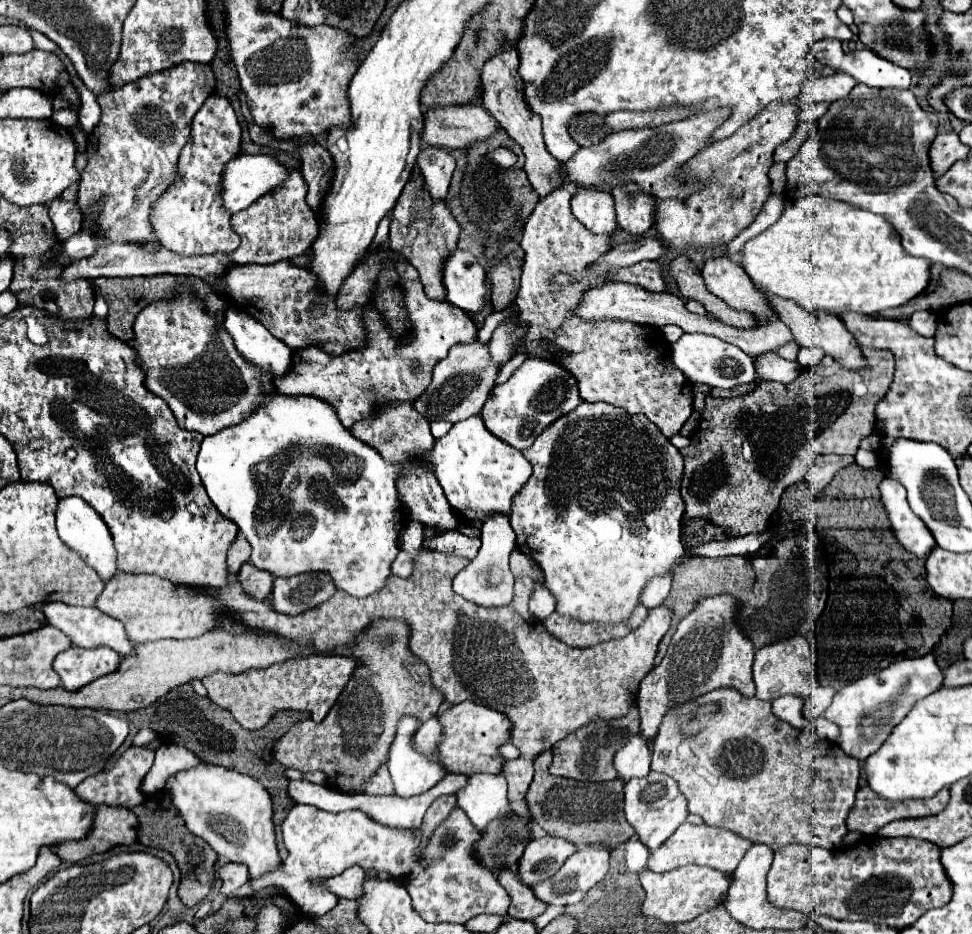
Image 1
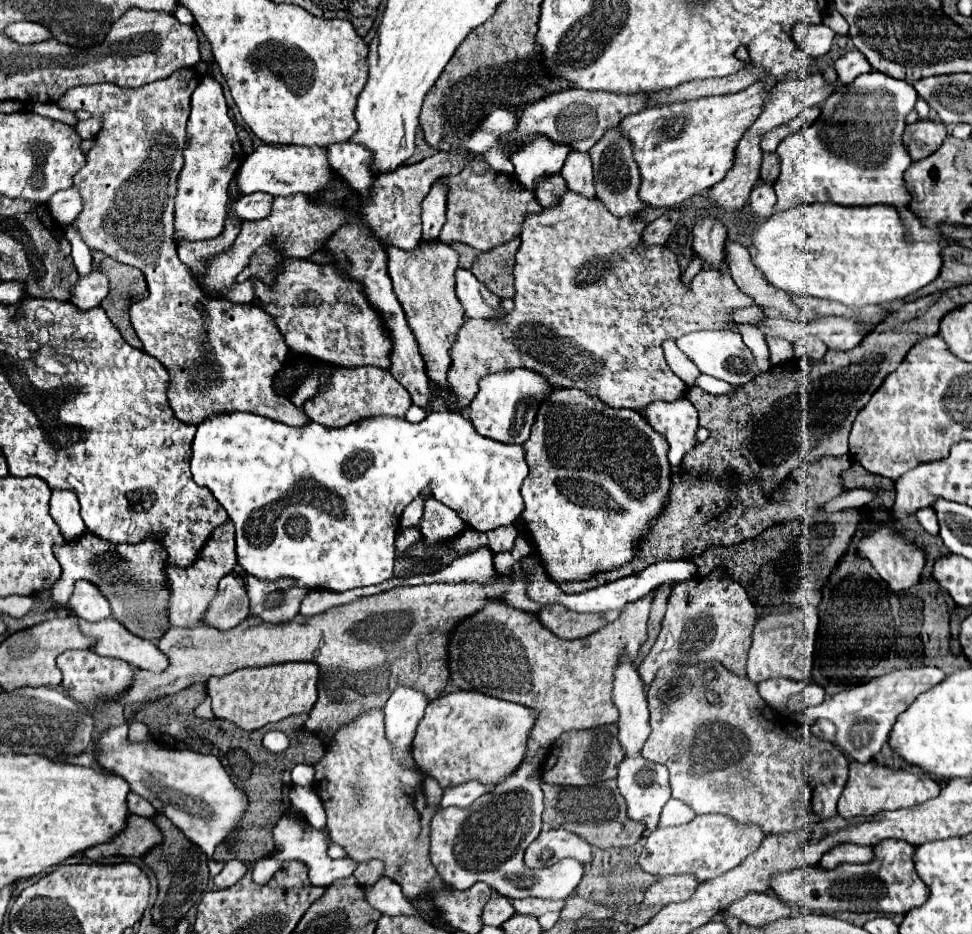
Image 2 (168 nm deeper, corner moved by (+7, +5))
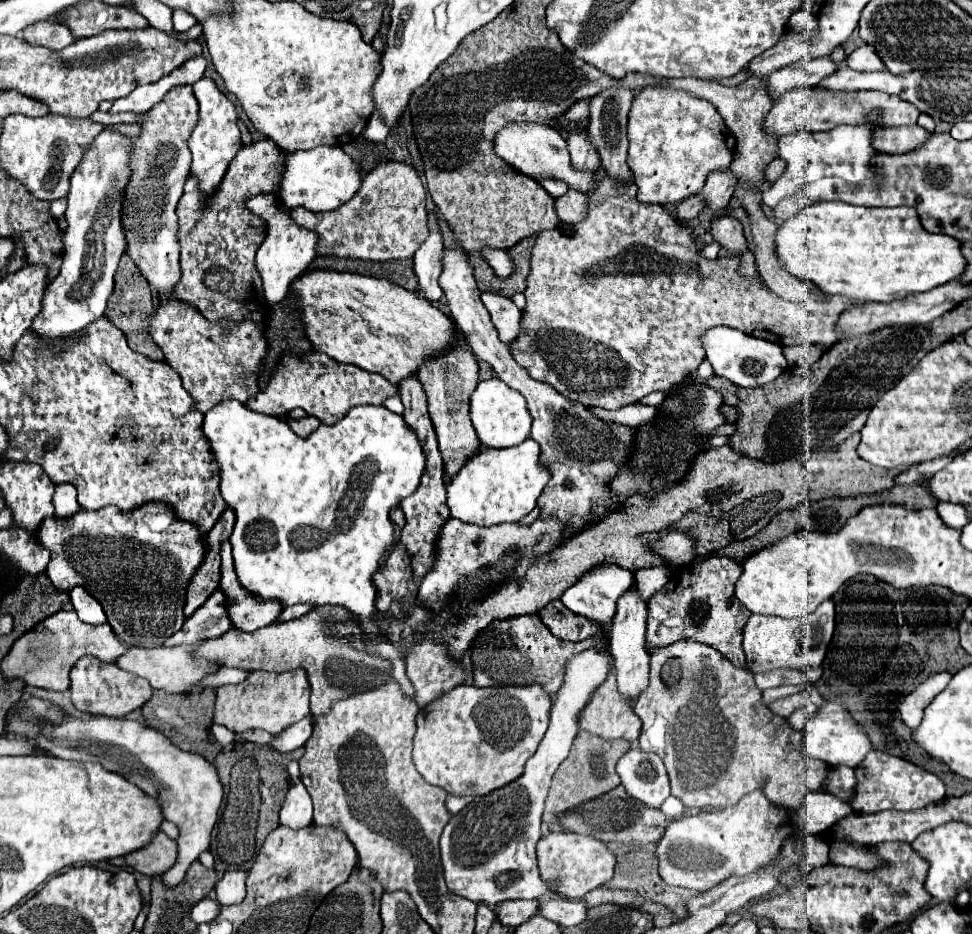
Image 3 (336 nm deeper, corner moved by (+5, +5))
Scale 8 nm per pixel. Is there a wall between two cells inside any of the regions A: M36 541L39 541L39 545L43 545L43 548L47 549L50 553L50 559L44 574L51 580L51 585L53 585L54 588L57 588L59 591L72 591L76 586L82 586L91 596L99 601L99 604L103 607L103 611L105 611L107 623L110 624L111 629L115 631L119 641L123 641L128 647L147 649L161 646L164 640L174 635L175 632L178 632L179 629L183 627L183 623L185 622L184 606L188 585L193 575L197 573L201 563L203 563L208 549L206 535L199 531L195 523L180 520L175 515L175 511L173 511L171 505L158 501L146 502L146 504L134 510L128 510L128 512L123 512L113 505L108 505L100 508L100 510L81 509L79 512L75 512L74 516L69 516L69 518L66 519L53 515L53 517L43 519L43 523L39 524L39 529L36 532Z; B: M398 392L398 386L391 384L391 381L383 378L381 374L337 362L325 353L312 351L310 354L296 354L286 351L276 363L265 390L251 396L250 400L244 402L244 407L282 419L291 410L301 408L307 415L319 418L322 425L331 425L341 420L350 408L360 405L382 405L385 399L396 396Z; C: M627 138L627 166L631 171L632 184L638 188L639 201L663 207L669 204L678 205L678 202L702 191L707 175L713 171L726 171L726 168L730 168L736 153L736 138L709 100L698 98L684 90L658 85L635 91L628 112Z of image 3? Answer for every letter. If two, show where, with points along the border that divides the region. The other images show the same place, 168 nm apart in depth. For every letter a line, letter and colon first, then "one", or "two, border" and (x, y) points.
A: one
B: one
C: one

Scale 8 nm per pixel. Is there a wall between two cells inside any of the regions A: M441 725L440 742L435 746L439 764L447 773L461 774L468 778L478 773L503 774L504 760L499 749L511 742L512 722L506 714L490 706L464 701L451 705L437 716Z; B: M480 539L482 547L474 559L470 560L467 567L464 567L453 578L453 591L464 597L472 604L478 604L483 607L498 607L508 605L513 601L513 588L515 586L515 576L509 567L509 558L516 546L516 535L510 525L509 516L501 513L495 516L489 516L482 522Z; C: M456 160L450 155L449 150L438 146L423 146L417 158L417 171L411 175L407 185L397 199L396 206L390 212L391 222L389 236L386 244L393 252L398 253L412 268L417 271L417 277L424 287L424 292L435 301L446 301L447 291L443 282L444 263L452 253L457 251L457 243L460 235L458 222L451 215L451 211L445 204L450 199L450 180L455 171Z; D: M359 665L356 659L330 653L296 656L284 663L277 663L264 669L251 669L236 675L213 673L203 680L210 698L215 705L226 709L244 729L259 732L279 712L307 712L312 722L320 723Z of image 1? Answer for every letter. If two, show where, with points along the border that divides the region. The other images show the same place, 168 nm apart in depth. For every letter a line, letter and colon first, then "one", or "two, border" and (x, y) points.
A: one
B: one
C: two, border (419, 172), (429, 196), (434, 201), (445, 202)
D: one

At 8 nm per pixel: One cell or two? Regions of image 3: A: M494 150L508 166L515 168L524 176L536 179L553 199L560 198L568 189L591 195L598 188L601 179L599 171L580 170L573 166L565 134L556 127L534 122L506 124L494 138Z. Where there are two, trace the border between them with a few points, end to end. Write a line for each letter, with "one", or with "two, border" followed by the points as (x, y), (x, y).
A: two, border (536, 179), (559, 179), (567, 189)

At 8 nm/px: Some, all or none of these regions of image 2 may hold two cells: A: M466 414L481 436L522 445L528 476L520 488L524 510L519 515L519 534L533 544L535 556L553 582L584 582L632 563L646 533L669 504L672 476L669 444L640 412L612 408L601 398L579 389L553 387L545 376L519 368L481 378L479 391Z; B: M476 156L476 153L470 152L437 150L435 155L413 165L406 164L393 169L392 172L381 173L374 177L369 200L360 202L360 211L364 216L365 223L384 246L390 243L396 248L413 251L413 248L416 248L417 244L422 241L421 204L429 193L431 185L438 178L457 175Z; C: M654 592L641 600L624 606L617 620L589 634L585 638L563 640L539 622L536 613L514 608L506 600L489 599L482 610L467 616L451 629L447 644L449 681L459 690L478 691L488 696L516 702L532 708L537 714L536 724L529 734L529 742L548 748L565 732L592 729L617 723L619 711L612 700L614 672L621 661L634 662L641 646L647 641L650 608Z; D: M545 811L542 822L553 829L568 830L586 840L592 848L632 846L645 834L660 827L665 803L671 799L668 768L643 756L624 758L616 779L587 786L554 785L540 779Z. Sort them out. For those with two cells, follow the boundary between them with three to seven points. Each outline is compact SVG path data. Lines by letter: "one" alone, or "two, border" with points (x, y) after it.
A: two, border (555, 387), (537, 409), (529, 437), (521, 444)
B: one
C: one
D: two, border (616, 779), (618, 791), (625, 802), (626, 814), (631, 819), (640, 821), (646, 833)

